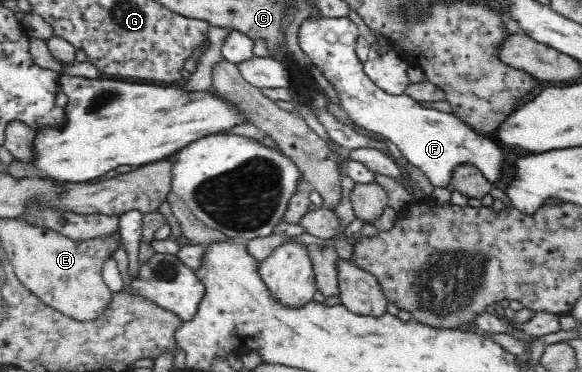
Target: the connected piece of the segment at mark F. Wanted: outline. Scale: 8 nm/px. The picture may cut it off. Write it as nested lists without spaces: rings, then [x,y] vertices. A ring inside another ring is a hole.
[[[348,17],[305,19],[299,28],[301,51],[333,84],[343,109],[354,123],[389,138],[411,165],[423,171],[433,187],[447,189],[459,166],[475,166],[492,185],[507,176],[506,156],[495,144],[494,137],[479,134],[453,112],[423,108],[407,94],[391,96],[380,90],[359,64],[356,56],[359,37],[359,28]]]

